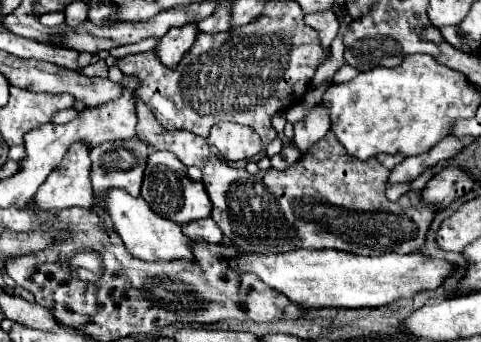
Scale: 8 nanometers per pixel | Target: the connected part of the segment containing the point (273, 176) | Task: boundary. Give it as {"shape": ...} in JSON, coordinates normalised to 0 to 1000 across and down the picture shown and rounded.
{"shape":[[[285,295],[285,342],[289,377],[285,401],[301,418],[318,424],[322,436],[343,436],[364,447],[385,482],[410,482],[424,509],[422,535],[430,541],[435,576],[443,588],[439,635],[459,664],[464,687],[497,716],[514,740],[588,740],[605,728],[705,728],[742,746],[796,746],[796,740],[863,740],[875,734],[884,716],[884,693],[892,675],[904,623],[913,617],[909,599],[879,594],[871,582],[871,558],[854,558],[838,570],[830,588],[813,594],[800,576],[800,529],[809,518],[809,494],[800,494],[780,459],[771,465],[738,465],[713,442],[713,424],[696,406],[692,383],[647,430],[622,471],[605,477],[597,494],[555,494],[522,512],[514,494],[484,494],[455,471],[435,436],[430,406],[414,406],[393,383],[339,383],[326,348],[306,325],[301,301]]]}

